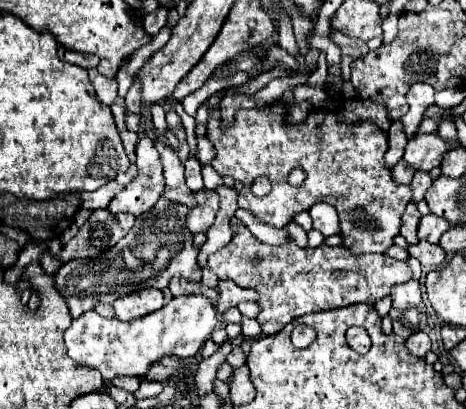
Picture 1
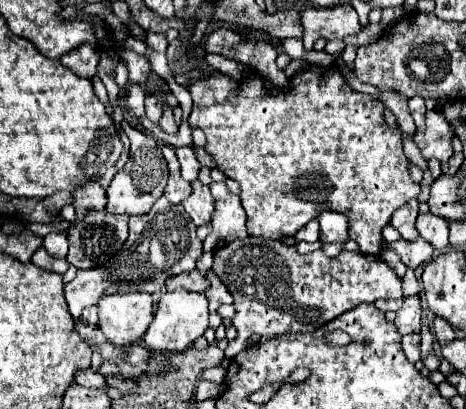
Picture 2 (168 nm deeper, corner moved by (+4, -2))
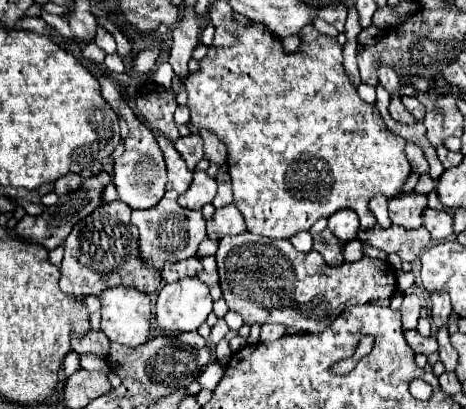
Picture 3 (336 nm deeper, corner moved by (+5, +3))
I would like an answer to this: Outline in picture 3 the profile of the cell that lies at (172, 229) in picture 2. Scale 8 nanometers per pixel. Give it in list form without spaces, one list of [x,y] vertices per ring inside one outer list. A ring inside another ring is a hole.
[[[167,191],[163,195],[163,199],[151,207],[151,209],[143,209],[143,211],[133,211],[131,215],[131,223],[139,229],[139,249],[141,249],[141,257],[161,269],[165,261],[183,261],[189,259],[197,253],[199,243],[205,239],[205,219],[201,211],[191,211],[191,209],[183,209],[177,203],[177,193],[175,191]]]

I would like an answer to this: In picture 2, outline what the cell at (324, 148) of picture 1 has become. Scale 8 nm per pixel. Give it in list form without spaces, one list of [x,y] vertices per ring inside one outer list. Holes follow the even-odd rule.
[[[310,66],[310,68],[304,68],[302,72],[298,72],[292,80],[290,80],[290,90],[280,90],[276,88],[274,84],[270,84],[266,78],[262,76],[256,76],[256,74],[248,74],[244,78],[244,84],[242,84],[242,90],[240,92],[234,92],[234,86],[238,82],[232,80],[230,76],[226,74],[218,74],[218,76],[206,76],[194,84],[190,84],[190,94],[192,94],[192,100],[194,100],[194,108],[192,108],[192,114],[188,118],[190,126],[192,128],[202,128],[204,134],[206,134],[206,146],[204,150],[214,158],[216,162],[216,168],[220,172],[224,172],[228,178],[232,180],[238,180],[240,184],[240,200],[242,200],[242,206],[246,210],[246,216],[248,216],[248,234],[250,236],[262,236],[262,238],[280,238],[280,236],[294,236],[308,220],[312,220],[314,216],[318,216],[322,210],[334,210],[334,212],[340,212],[344,216],[348,216],[348,236],[360,246],[360,252],[362,254],[378,254],[380,252],[380,246],[382,246],[382,228],[386,224],[390,224],[390,216],[394,210],[398,210],[400,206],[404,206],[408,200],[416,198],[420,194],[420,184],[416,184],[410,174],[408,174],[408,160],[402,152],[402,134],[398,128],[390,128],[386,126],[384,118],[382,118],[382,110],[384,106],[368,96],[368,94],[362,94],[362,92],[354,92],[342,78],[342,74],[334,68],[334,66]]]

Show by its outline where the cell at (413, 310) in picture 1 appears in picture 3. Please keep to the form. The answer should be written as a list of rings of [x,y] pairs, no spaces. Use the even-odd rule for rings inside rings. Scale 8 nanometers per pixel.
[[[405,295],[403,299],[403,305],[401,305],[401,315],[403,315],[403,329],[409,331],[409,329],[415,329],[417,327],[417,319],[419,319],[419,309],[421,309],[421,303],[419,303],[419,297],[417,295]]]

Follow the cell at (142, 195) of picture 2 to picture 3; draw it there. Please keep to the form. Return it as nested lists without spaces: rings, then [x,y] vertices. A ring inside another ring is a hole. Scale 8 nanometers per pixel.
[[[93,71],[93,75],[99,79],[101,83],[101,95],[103,99],[127,121],[129,125],[129,135],[127,139],[123,139],[125,145],[125,153],[115,161],[115,171],[113,171],[113,181],[119,193],[119,199],[123,203],[127,203],[131,209],[149,209],[153,205],[159,203],[159,199],[165,195],[165,183],[167,183],[167,171],[165,171],[165,161],[163,161],[163,153],[153,137],[153,133],[147,129],[147,125],[143,125],[135,113],[129,109],[127,101],[121,95],[121,87],[117,87],[115,81],[109,81],[103,73]]]

